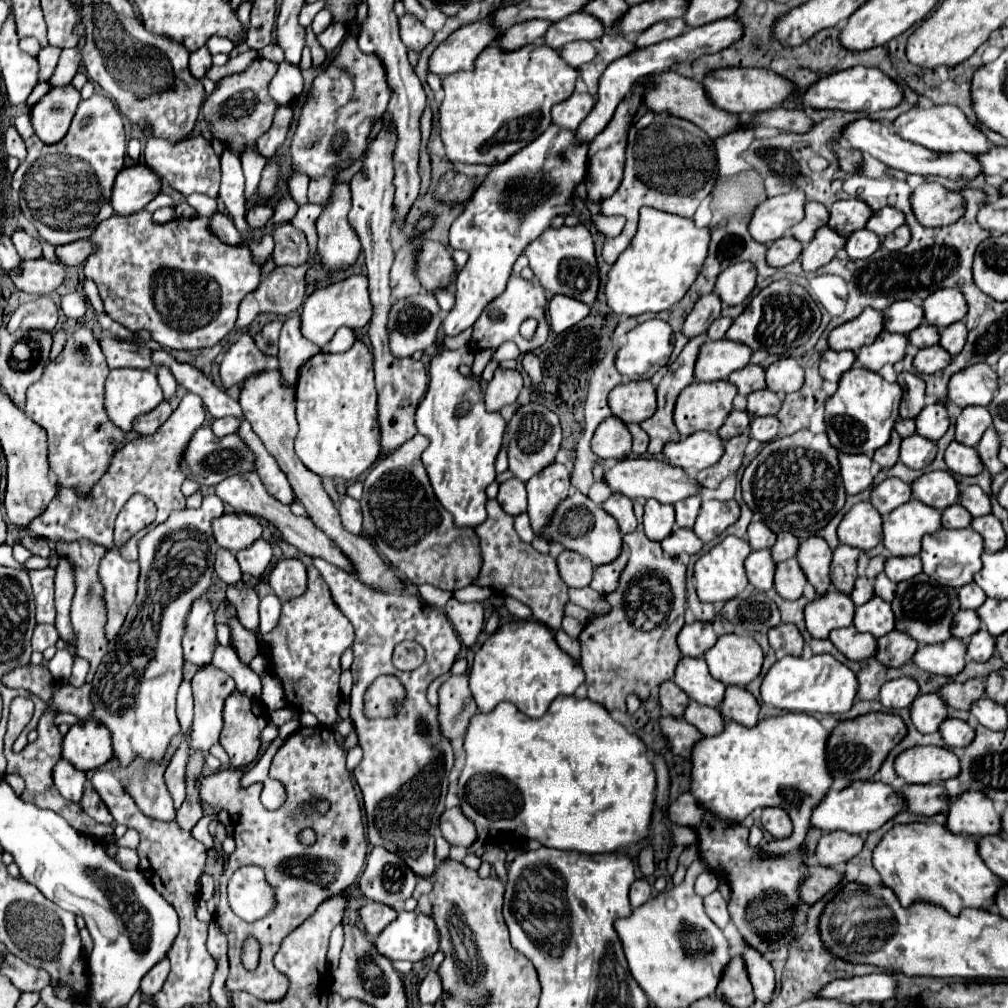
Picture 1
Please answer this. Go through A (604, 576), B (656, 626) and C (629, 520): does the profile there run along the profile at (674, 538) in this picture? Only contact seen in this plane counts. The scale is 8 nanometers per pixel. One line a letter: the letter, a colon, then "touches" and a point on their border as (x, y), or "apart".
A: apart
B: touches (666, 553)
C: apart

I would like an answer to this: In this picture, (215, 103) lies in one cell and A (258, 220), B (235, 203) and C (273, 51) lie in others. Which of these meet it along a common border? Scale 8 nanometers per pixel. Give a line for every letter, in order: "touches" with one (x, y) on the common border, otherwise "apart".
A: apart
B: touches (232, 152)
C: touches (269, 60)

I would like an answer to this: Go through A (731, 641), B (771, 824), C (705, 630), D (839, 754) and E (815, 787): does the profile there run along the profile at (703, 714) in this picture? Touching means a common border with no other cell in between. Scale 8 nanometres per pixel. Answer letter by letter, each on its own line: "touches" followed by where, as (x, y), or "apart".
A: apart
B: apart
C: apart
D: apart
E: touches (716, 734)

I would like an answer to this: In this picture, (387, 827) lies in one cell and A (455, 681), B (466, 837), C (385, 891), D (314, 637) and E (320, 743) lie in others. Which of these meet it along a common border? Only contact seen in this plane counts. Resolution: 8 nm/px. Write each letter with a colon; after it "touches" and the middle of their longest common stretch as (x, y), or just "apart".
A: touches (453, 754)
B: touches (439, 819)
C: touches (400, 857)
D: touches (334, 603)
E: touches (365, 823)

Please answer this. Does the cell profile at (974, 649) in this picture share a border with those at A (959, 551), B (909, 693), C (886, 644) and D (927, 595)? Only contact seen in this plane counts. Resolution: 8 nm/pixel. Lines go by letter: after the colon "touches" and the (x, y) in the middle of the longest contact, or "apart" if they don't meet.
A: apart
B: apart
C: apart
D: apart

